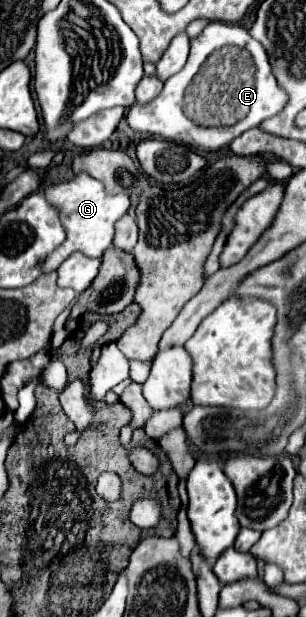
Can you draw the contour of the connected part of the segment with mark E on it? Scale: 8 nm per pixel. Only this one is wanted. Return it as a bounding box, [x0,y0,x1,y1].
[125,23,289,151]

